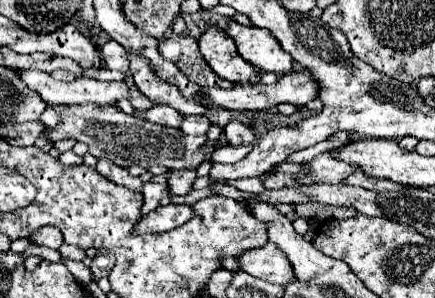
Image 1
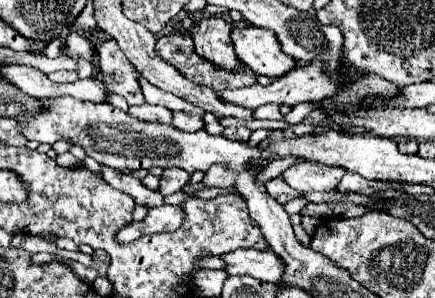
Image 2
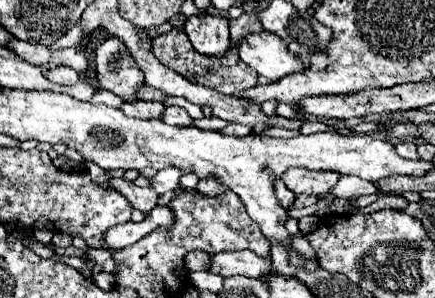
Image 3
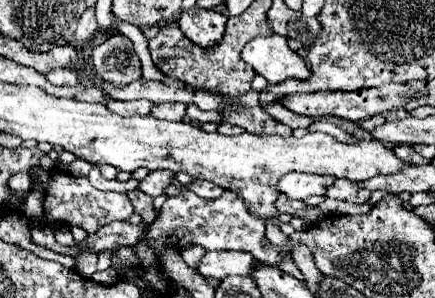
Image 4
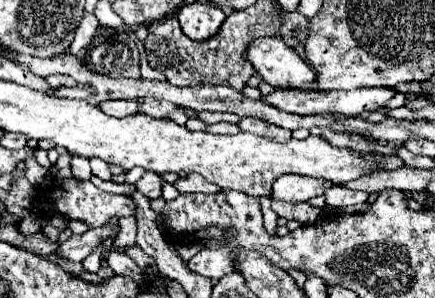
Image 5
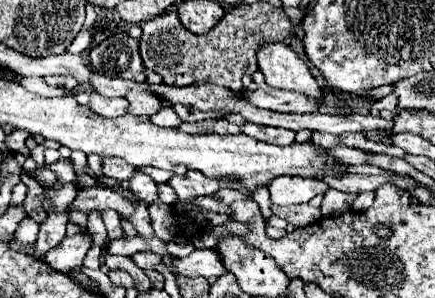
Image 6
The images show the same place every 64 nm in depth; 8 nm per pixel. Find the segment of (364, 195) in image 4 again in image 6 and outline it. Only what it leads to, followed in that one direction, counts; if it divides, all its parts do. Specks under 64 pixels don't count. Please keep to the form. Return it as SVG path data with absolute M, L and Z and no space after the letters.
M328 190L324 194L320 212L322 216L342 216L350 210L350 204L354 200L354 194L344 194L344 192L336 192L336 190Z

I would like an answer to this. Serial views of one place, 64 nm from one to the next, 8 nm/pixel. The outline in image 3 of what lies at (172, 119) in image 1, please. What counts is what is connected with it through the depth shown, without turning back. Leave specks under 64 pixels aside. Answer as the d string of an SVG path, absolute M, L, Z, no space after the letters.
M126 102L120 106L120 110L126 116L134 116L134 118L160 118L164 112L164 104L156 104L156 102Z

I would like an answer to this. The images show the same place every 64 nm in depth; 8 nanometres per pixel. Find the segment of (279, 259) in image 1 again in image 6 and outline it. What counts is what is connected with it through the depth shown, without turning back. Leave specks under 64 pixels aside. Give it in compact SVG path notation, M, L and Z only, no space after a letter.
M194 250L186 258L176 258L172 262L172 268L176 274L188 278L218 278L226 272L224 264L220 264L220 254L216 250Z

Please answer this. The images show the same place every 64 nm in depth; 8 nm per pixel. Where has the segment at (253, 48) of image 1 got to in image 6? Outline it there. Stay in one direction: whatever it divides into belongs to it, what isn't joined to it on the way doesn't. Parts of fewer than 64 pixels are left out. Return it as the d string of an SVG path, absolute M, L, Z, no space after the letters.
M282 42L264 44L264 48L260 48L258 68L262 70L266 84L272 88L302 92L306 96L314 96L316 100L322 98L322 90L308 66L290 46Z

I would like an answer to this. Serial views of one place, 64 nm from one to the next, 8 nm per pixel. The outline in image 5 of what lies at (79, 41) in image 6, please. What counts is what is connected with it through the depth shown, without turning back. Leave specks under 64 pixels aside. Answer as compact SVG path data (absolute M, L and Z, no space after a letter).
M86 14L82 24L76 30L76 38L70 44L69 50L71 54L78 55L91 44L91 39L95 37L98 31L98 20L94 14Z

